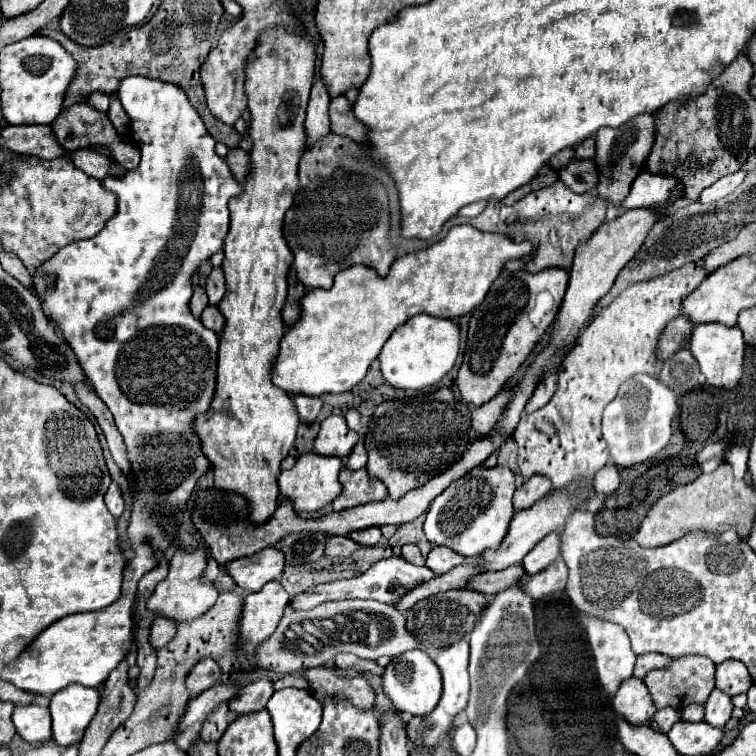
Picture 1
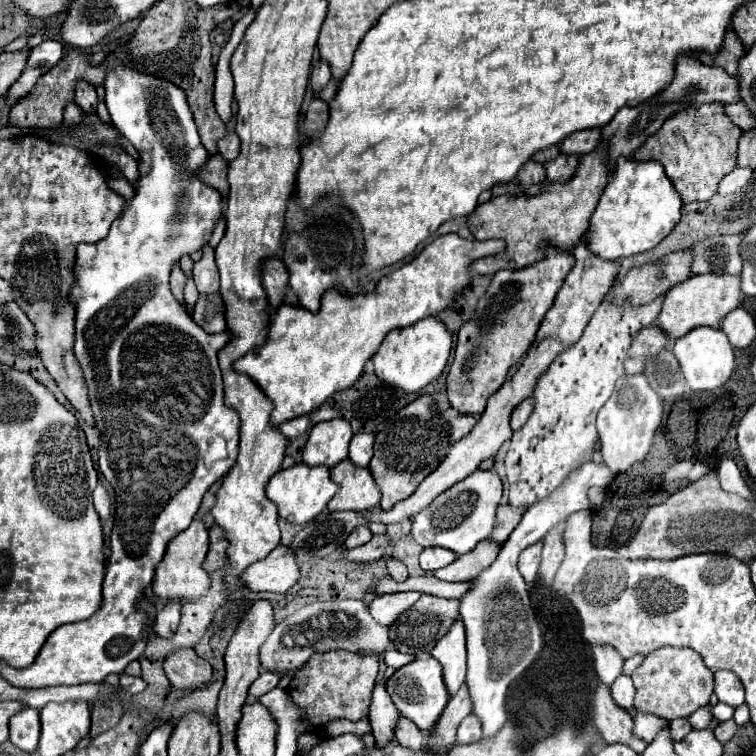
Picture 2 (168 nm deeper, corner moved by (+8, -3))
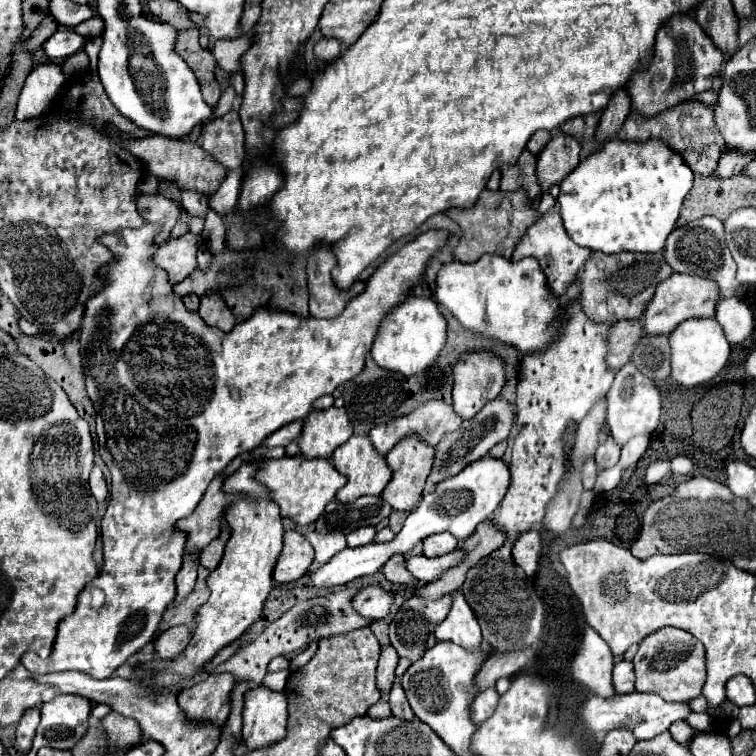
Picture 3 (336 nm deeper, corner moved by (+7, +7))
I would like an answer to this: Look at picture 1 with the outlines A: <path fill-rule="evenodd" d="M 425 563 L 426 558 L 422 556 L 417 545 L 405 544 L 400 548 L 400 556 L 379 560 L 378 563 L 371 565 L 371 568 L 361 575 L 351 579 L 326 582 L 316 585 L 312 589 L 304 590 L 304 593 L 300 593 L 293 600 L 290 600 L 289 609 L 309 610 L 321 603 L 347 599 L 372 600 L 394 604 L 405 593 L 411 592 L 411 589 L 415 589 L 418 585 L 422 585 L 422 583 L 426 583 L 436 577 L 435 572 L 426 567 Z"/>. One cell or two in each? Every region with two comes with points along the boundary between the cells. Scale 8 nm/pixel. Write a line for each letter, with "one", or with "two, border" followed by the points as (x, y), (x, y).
A: two, border (399, 556), (413, 564), (424, 565)

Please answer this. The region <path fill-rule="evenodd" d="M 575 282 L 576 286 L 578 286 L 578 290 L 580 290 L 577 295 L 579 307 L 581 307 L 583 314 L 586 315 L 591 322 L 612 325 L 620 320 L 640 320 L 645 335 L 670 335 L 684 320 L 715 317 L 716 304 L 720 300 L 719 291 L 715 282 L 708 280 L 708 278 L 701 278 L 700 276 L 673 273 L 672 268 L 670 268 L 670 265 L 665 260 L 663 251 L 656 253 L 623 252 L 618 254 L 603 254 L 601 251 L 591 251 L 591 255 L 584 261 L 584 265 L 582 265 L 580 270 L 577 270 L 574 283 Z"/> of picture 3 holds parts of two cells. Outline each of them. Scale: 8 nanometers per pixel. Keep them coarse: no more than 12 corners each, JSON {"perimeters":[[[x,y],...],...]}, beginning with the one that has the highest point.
{"perimeters":[[[591,251],[577,270],[591,322],[641,320],[672,275],[664,252]],[[672,273],[655,288],[641,324],[670,335],[684,320],[715,317],[708,278]]]}

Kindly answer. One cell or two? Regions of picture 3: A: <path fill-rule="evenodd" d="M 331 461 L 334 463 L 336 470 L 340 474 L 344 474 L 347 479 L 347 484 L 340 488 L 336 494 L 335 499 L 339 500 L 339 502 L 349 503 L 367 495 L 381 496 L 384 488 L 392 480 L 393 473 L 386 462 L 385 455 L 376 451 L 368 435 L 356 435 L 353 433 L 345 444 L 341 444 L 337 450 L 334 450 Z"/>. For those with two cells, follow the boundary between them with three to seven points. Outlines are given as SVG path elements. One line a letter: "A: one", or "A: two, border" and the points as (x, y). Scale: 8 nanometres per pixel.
A: one

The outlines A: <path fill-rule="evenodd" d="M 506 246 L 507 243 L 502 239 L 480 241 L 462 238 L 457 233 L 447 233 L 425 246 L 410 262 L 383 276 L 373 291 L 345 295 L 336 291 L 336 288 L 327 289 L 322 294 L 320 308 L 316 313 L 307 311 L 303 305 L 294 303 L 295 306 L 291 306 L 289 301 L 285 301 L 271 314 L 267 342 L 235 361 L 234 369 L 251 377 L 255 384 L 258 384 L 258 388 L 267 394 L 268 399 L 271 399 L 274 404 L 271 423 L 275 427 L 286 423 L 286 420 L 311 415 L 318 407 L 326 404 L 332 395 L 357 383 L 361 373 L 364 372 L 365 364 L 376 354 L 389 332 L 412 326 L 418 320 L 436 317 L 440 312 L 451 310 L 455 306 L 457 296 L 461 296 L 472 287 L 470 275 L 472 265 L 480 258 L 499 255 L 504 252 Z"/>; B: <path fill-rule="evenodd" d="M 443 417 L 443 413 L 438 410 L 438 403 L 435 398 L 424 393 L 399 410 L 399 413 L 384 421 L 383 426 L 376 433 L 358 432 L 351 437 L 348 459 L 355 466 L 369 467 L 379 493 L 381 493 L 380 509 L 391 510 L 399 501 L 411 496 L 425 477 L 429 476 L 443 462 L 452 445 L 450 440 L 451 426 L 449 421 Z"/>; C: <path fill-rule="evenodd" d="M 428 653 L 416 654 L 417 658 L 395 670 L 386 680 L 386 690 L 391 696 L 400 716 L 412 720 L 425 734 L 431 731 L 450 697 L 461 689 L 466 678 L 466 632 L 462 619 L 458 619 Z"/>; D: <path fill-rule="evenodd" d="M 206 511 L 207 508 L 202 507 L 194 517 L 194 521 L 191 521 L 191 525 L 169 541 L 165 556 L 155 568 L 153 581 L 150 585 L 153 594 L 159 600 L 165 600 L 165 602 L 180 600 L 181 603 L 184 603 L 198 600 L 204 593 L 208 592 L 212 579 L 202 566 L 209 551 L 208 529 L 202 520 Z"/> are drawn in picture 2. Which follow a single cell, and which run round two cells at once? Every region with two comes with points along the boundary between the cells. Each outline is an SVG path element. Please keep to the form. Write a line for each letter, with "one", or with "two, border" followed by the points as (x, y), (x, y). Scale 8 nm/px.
A: one
B: two, border (375, 433), (373, 453), (367, 464), (368, 466)
C: two, border (428, 652), (442, 667), (442, 678), (450, 696)
D: one

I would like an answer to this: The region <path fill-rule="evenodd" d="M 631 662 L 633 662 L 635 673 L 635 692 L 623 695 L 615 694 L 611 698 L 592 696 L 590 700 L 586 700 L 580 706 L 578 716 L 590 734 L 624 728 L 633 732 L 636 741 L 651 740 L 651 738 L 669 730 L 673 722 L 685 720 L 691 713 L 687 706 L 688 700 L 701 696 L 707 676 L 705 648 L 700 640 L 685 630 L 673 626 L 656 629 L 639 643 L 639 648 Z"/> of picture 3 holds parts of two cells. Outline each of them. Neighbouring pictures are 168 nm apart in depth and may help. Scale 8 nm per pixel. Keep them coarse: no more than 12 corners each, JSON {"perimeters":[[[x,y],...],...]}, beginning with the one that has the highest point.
{"perimeters":[[[666,626],[639,643],[635,691],[701,696],[705,648]],[[636,691],[592,696],[578,710],[590,734],[624,728],[651,740],[685,720],[685,702]]]}

